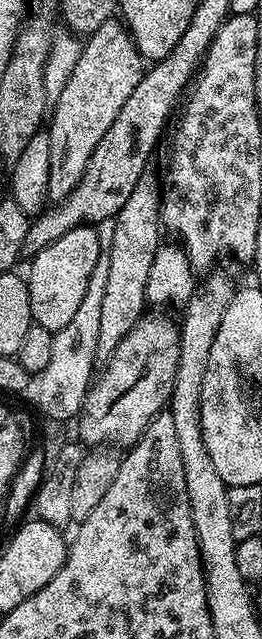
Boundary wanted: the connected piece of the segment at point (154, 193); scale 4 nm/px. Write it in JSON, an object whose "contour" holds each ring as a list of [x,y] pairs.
{"contour":[[[147,172],[132,188],[132,196],[128,196],[124,208],[112,222],[112,244],[105,255],[108,260],[108,281],[104,284],[104,297],[100,308],[100,333],[96,339],[96,356],[105,360],[116,352],[116,344],[132,332],[132,328],[147,309],[146,288],[148,271],[152,268],[152,256],[156,256],[163,241],[164,227],[160,208],[162,207],[162,191],[157,173]]]}

